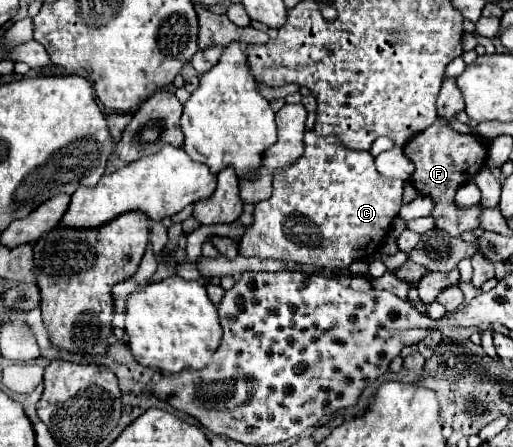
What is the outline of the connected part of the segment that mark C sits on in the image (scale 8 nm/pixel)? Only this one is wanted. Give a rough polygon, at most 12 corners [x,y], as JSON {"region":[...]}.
{"region":[[307,130],[239,256],[331,272],[381,248],[403,182]]}

